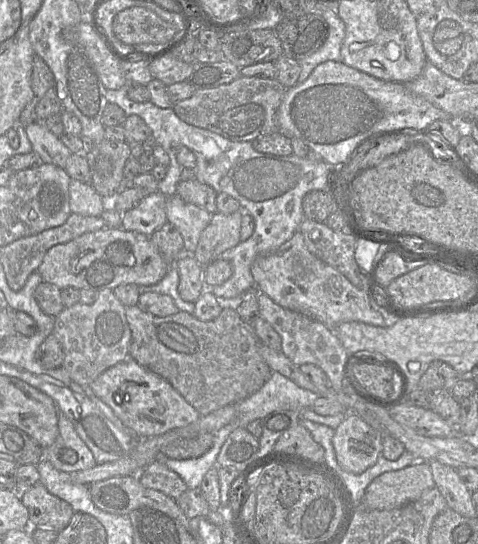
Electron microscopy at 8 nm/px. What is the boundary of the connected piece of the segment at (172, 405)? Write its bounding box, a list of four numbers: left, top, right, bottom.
[88,358,200,439]

